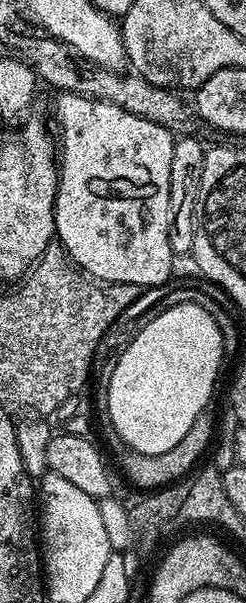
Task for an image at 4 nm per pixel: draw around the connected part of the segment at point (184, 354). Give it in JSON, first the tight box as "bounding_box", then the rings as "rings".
{"bounding_box":[108,301,224,455],"rings":[[[185,301],[176,307],[168,307],[144,331],[135,333],[128,351],[116,358],[116,371],[112,371],[108,383],[108,424],[118,433],[119,439],[129,449],[144,451],[144,455],[160,455],[172,451],[188,427],[196,423],[201,413],[207,412],[210,396],[214,393],[214,384],[218,381],[218,368],[222,365],[222,348],[224,342],[216,319],[204,307]]]}

